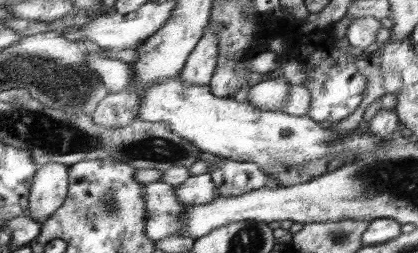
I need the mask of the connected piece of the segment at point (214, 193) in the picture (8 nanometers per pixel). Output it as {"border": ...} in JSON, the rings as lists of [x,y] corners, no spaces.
{"border":[[[209,172],[191,175],[174,189],[184,206],[207,204],[222,195]]]}

